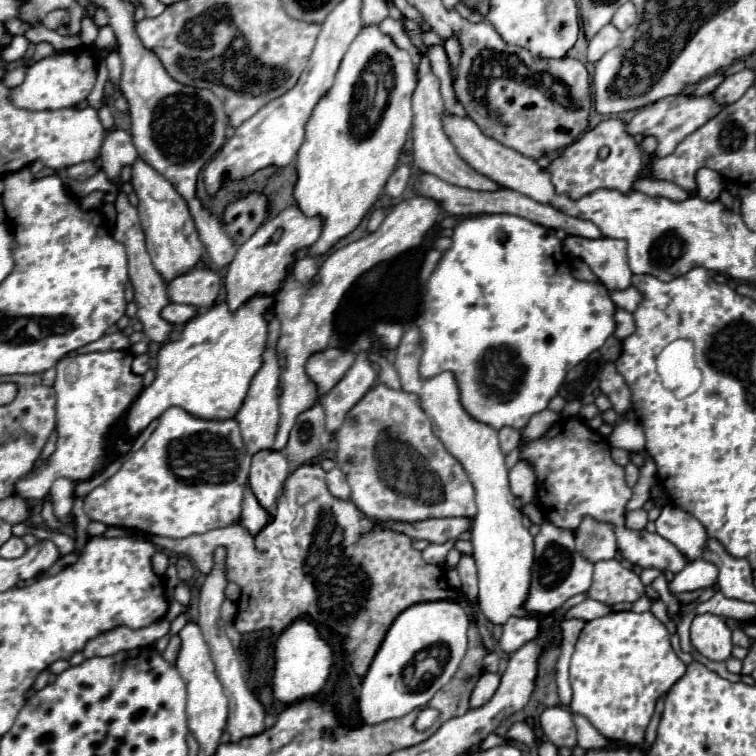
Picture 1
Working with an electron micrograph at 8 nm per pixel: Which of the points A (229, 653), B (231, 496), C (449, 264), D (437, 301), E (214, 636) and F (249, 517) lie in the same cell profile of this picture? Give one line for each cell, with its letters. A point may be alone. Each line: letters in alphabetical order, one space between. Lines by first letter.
A E
B
C D
F

